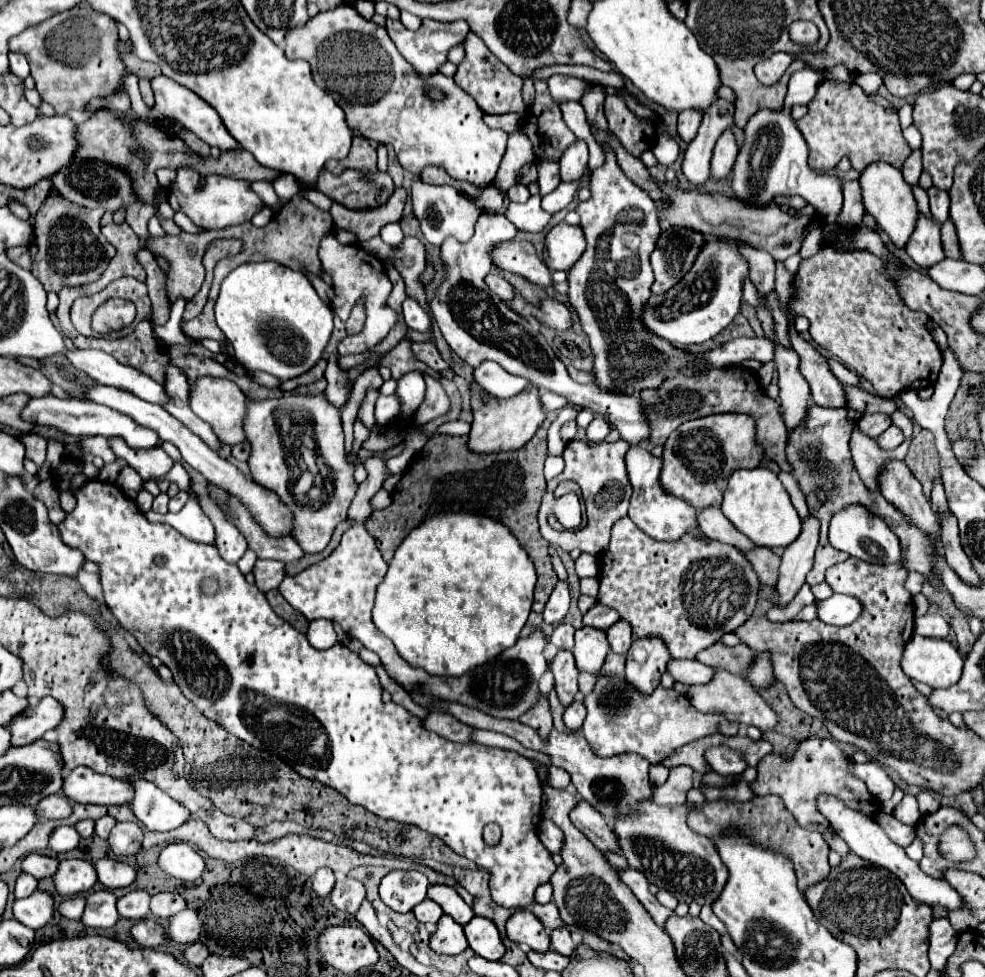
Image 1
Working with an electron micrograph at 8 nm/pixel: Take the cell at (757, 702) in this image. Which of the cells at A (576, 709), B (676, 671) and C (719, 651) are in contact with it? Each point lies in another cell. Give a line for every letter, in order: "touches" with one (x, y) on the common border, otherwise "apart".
A: touches (710, 713)
B: touches (705, 682)
C: touches (730, 671)

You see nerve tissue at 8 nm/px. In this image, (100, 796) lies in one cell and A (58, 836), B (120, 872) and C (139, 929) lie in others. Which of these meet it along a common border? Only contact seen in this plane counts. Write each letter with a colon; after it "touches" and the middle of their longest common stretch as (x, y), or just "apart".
A: apart
B: apart
C: apart

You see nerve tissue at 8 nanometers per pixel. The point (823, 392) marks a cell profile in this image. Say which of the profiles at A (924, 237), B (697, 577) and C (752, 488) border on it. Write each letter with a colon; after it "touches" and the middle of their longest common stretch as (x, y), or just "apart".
A: apart
B: apart
C: apart

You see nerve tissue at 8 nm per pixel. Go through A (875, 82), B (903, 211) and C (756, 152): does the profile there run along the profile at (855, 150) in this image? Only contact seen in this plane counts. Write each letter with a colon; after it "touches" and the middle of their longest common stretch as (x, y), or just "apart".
A: touches (863, 90)
B: touches (881, 160)
C: touches (808, 149)

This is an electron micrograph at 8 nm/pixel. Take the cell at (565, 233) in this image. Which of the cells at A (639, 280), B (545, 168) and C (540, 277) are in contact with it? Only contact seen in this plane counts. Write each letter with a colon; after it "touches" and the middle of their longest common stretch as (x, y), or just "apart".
A: touches (582, 251)
B: apart
C: touches (546, 265)

